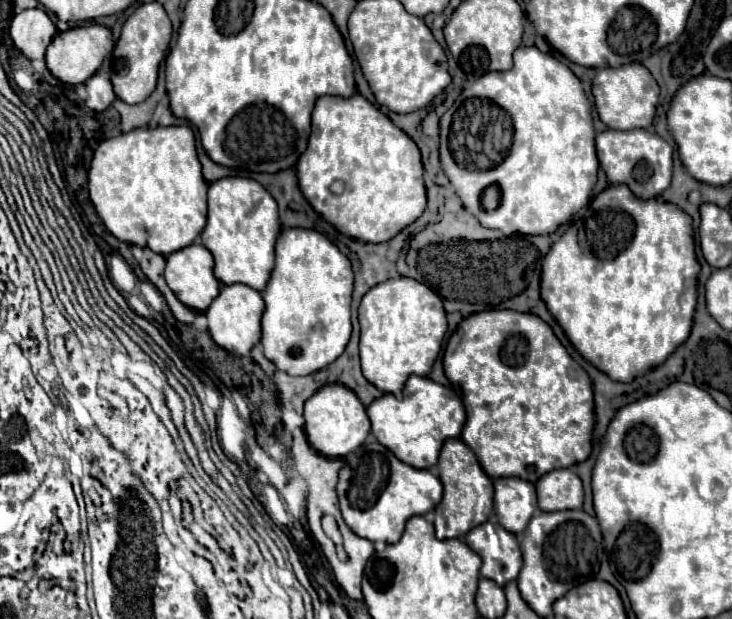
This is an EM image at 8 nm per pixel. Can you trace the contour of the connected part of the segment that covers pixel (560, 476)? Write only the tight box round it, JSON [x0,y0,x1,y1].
[537,468,583,512]

